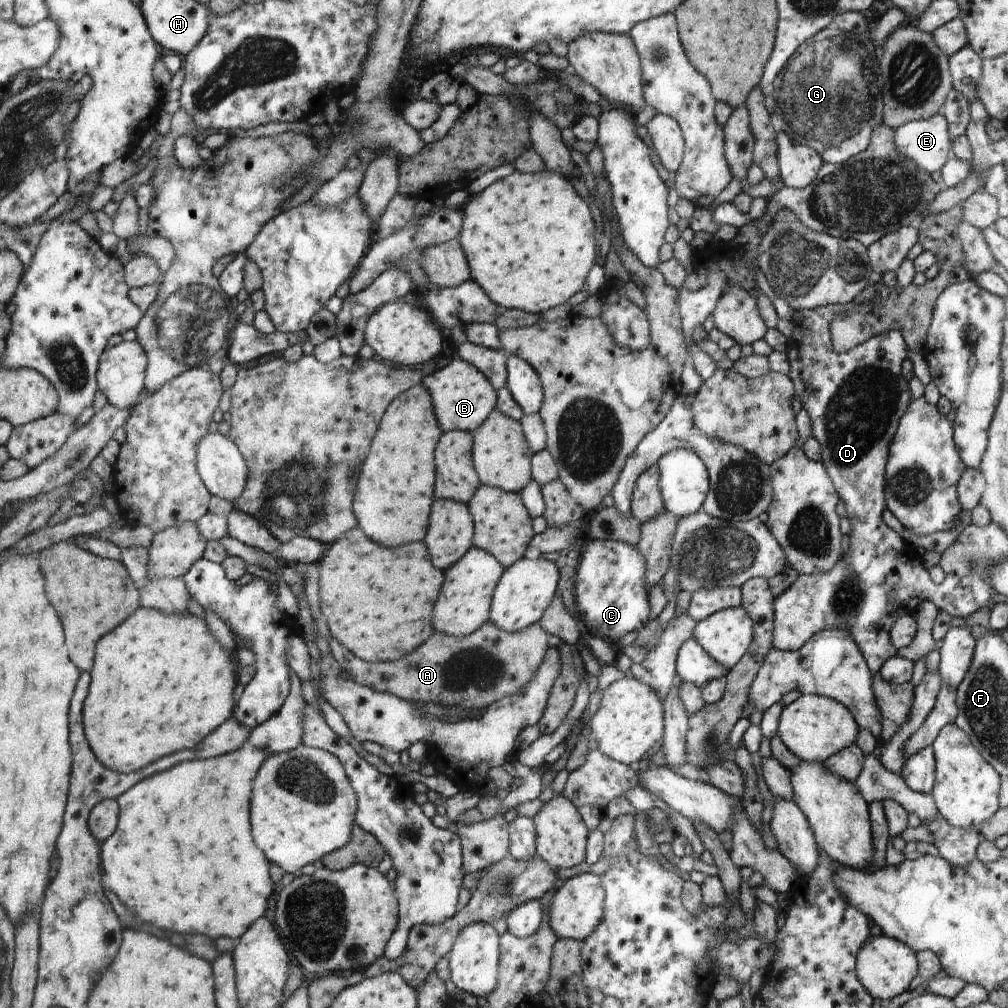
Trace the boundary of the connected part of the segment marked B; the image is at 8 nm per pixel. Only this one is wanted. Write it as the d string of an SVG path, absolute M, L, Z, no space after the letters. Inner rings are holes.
M462 359L454 360L441 370L424 377L424 385L431 392L436 415L444 432L461 430L474 432L499 407L499 389L473 364Z

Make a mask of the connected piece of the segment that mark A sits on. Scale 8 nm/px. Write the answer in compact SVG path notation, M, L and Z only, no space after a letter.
M488 620L468 636L452 636L452 634L434 632L430 639L427 639L422 646L416 648L402 659L392 662L368 662L351 653L348 647L334 640L332 635L327 641L330 647L330 654L340 664L340 671L352 674L354 681L364 686L370 686L383 693L392 693L402 700L411 700L428 704L441 704L442 706L464 706L464 708L476 708L483 710L490 707L496 700L503 699L510 694L520 693L520 690L534 678L538 666L544 662L548 652L547 630L538 622L524 628L522 632L506 632L500 629L495 622Z

